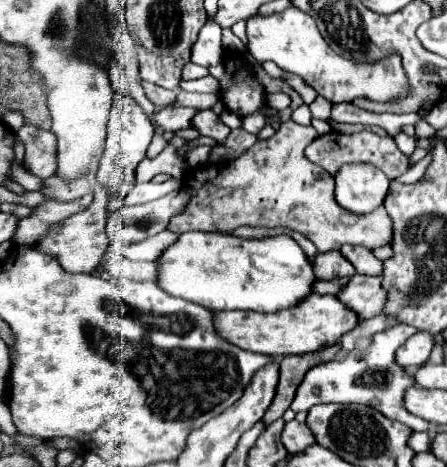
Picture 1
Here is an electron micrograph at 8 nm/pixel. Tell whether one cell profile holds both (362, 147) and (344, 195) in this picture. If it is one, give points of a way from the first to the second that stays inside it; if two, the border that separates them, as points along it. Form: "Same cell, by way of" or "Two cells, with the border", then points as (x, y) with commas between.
Two cells, with the border (334, 177), (337, 174), (337, 170), (343, 164), (365, 162), (379, 168), (390, 181)

